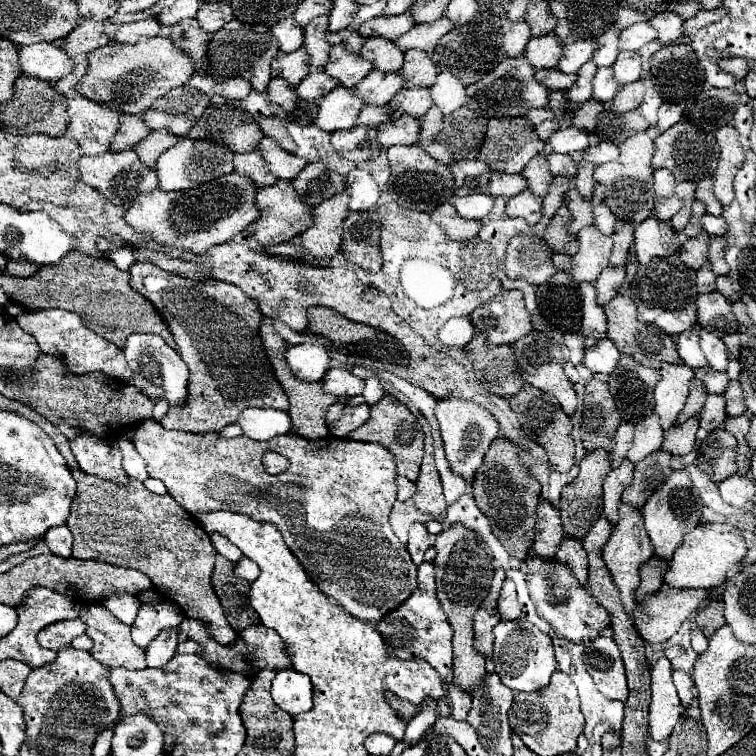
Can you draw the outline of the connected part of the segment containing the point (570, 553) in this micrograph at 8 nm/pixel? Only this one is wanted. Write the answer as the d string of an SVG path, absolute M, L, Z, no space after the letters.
M565 537L565 539L561 541L561 547L557 549L555 559L557 559L559 563L571 567L573 573L575 573L575 577L579 579L579 583L581 583L583 587L587 587L587 553L585 553L581 541Z

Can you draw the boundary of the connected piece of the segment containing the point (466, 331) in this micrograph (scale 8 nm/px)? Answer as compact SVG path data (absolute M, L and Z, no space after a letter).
M453 317L449 319L441 331L439 331L439 341L443 345L455 345L455 347L465 347L475 335L475 327L469 317Z

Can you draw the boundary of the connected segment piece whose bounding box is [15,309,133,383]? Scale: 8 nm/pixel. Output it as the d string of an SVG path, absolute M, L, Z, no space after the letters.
M63 309L25 311L15 321L25 333L29 333L29 335L33 335L37 339L37 345L39 345L39 349L43 353L63 359L65 365L67 365L67 371L71 375L101 371L109 379L117 379L117 381L125 381L125 383L133 377L133 371L129 371L129 365L125 361L123 351L119 347L115 347L113 343L109 343L105 337L101 337L101 335L93 333L91 329L87 329L83 325L81 317L77 317L71 311L63 311Z

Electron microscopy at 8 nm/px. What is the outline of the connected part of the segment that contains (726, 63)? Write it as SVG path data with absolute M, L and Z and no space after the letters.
M721 57L717 63L721 65L723 71L735 75L739 81L743 81L747 71L749 71L749 61L741 59L741 57Z

